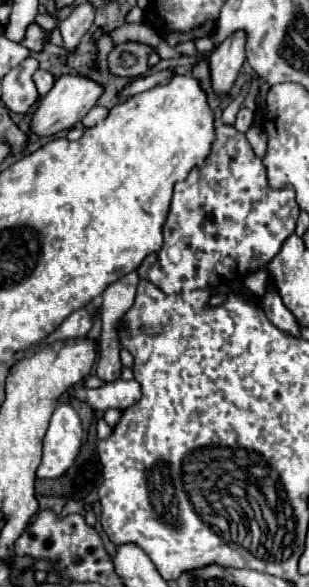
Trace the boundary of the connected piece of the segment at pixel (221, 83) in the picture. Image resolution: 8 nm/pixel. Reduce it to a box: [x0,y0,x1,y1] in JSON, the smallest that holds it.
[211,31,245,93]

